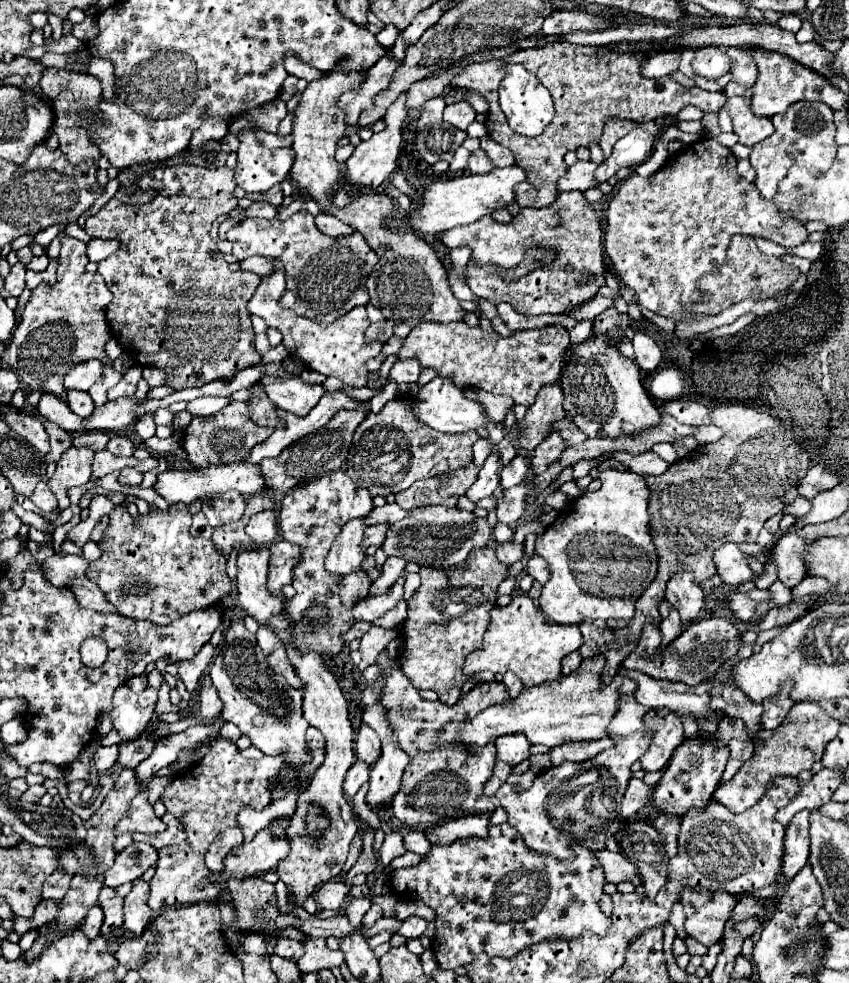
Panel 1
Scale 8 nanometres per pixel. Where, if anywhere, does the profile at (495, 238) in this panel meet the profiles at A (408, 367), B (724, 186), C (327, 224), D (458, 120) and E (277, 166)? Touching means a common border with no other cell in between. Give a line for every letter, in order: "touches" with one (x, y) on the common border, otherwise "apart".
A: apart
B: touches (603, 245)
C: apart
D: apart
E: apart

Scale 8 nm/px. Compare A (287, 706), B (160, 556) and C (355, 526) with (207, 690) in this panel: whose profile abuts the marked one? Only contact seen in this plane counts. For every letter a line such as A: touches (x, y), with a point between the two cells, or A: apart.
A: touches (216, 691)
B: apart
C: apart

